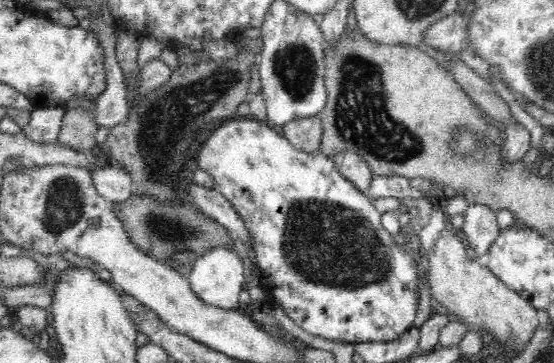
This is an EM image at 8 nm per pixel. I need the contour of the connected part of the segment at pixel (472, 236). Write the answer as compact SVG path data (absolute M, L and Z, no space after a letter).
M470 204L464 216L464 224L460 233L474 251L473 256L485 259L489 248L499 237L502 229L497 224L496 212L485 205Z

